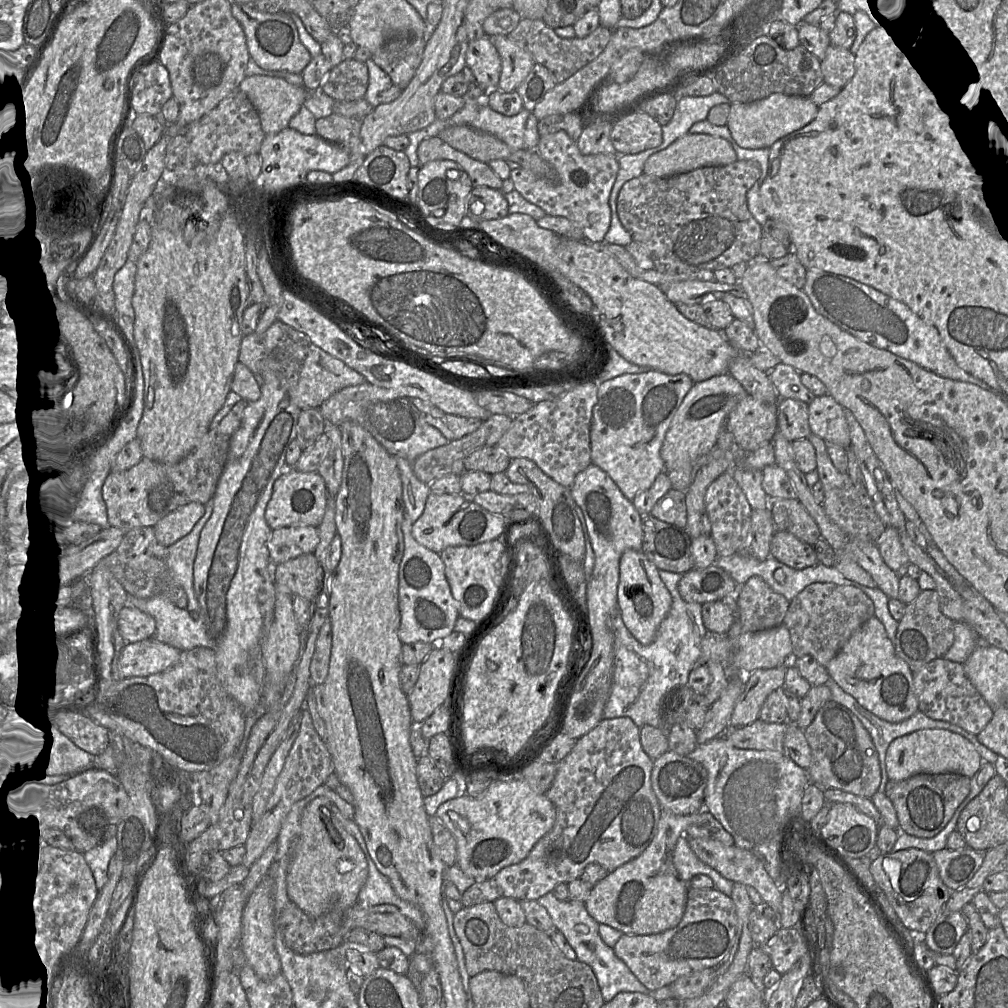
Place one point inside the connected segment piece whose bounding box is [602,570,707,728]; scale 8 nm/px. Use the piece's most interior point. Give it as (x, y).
(642, 675)

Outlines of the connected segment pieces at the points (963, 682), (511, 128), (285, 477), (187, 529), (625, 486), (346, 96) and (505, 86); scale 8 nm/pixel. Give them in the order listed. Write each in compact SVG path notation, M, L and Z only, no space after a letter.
M936 658L913 672L913 683L919 710L932 719L950 722L977 735L993 716L993 709L970 682L962 663Z
M467 93L463 96L465 99L465 105L462 109L457 111L451 117L445 120L436 119L432 124L427 126L426 128L408 134L409 138L409 146L404 151L407 155L411 167L419 167L421 168L423 165L419 163L419 159L417 156L417 149L420 143L426 139L431 137L438 136L443 130L453 127L453 126L471 126L483 132L489 133L496 138L500 139L504 143L506 143L511 149L520 150L525 148L525 128L528 117L532 114L527 109L522 109L518 114L514 116L505 116L497 111L494 111L487 104L487 96L486 98L471 98L467 95Z
M294 467L276 479L271 499L265 509L265 519L273 529L288 526L318 527L328 504L328 491L324 479L318 472L301 472Z
M190 502L168 513L153 527L159 544L169 547L191 532L205 513L204 504Z
M651 370L623 374L598 386L598 400L593 407L590 430L591 460L609 474L628 500L632 501L637 494L649 489L656 477L664 471L661 446L674 414L693 384L693 380L686 374L668 375Z
M353 58L331 68L321 90L336 102L351 102L364 98L368 83L366 63Z
M509 35L490 36L501 58L498 89L513 92L528 76L536 63L532 54L515 43Z

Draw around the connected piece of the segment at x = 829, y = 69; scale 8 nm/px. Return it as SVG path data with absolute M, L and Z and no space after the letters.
M830 44L820 63L824 82L839 88L844 87L855 74L855 58L855 53L850 49Z

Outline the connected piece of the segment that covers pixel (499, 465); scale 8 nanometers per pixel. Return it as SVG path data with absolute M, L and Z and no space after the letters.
M494 446L476 449L464 460L465 471L483 471L490 475L505 472L510 465L511 458L505 450Z

